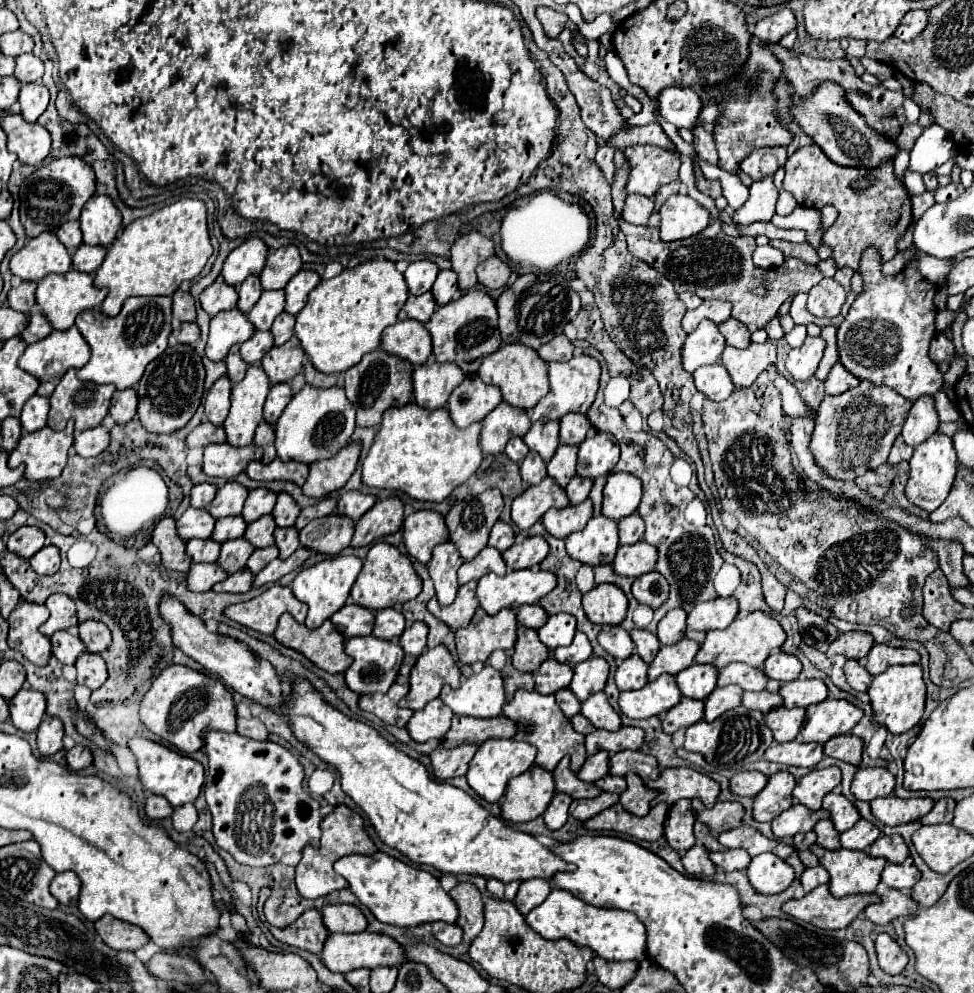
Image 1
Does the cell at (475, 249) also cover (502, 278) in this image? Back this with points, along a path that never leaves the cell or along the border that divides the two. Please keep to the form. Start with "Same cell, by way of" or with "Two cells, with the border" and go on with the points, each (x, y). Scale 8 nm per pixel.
Two cells, with the border (479, 284), (478, 277), (476, 274), (476, 268), (480, 265), (480, 262), (483, 262), (484, 260), (486, 260), (486, 258), (491, 258), (495, 254)

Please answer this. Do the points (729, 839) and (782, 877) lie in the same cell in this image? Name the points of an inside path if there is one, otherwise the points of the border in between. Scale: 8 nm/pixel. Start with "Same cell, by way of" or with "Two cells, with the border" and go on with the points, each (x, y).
Two cells, with the border (752, 857), (756, 857), (757, 855), (763, 854), (764, 852), (769, 852), (776, 854), (776, 856), (782, 858), (782, 860), (788, 861)

